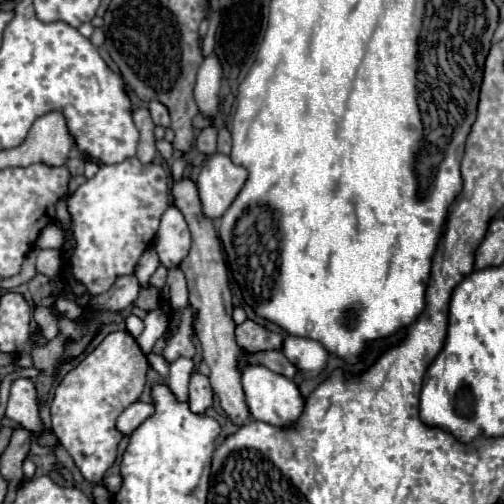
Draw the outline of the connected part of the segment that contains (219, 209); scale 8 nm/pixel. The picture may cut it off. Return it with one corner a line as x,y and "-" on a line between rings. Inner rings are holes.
215,153
213,157
209,157
203,163
197,181
203,213
209,219
219,219
225,213
225,209
229,209
233,197
237,197
245,181
247,181
245,169
233,165
233,161
227,155

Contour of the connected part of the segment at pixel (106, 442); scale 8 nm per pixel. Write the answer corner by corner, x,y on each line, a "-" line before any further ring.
115,331
103,339
103,343
87,355
79,367
69,371
55,391
53,433
61,445
71,453
75,465
83,477
91,483
99,483
105,471
117,457
117,445
121,433
115,429
115,421
125,407
135,403
145,387
147,357
137,341
127,331

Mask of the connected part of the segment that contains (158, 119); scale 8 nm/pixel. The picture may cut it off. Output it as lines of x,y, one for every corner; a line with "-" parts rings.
149,101
149,111
151,111
151,117
153,117
153,123
155,125
163,125
163,127
169,127
171,125
169,111
167,111
167,107
163,103

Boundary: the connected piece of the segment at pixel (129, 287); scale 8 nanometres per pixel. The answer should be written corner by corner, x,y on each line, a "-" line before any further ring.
123,275
119,277
109,291
97,295
93,299
93,309
109,309
109,311
121,311
129,307
137,295
139,295
139,281
135,275

